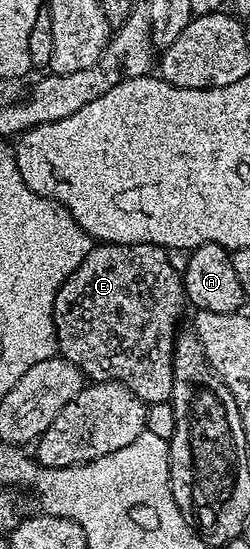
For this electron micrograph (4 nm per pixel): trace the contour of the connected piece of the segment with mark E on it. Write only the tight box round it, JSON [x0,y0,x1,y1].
[54,243,188,405]

